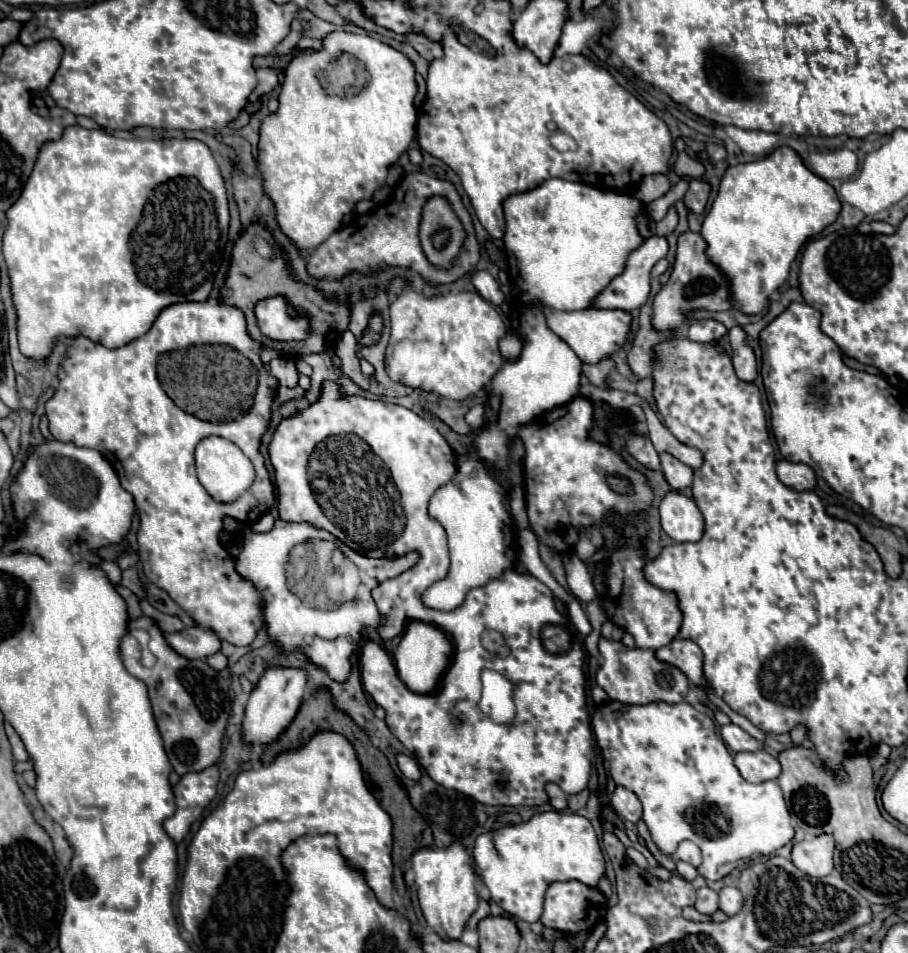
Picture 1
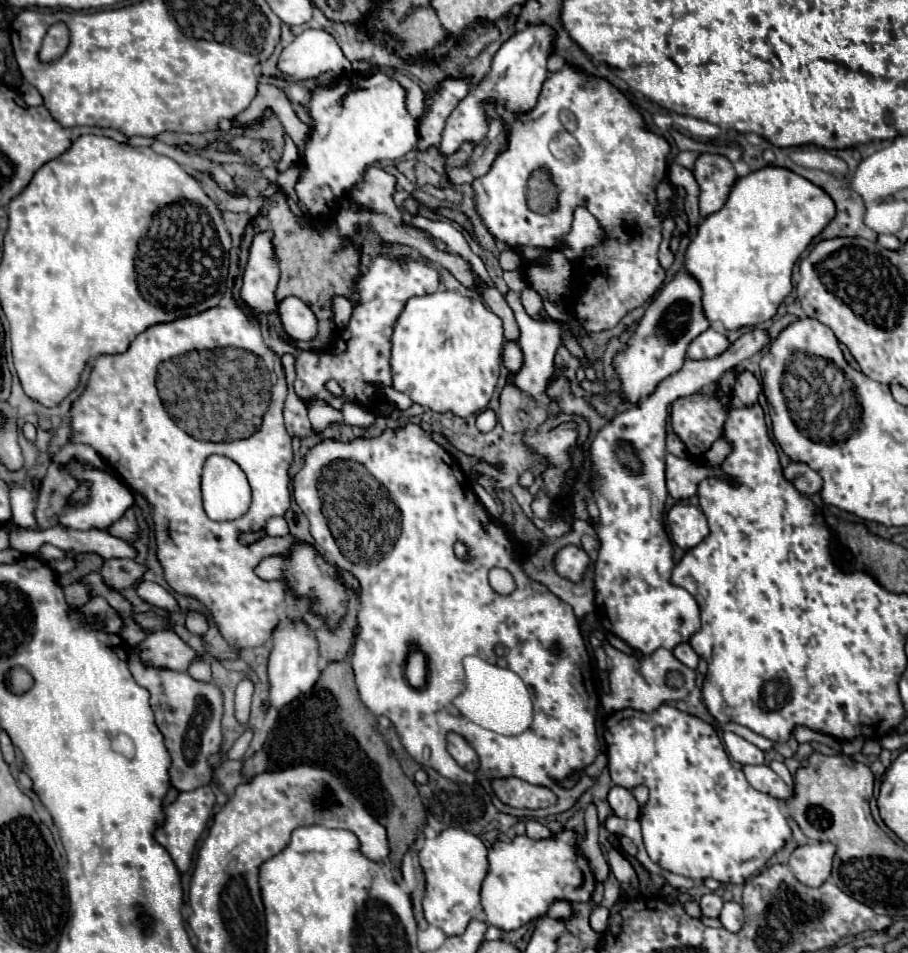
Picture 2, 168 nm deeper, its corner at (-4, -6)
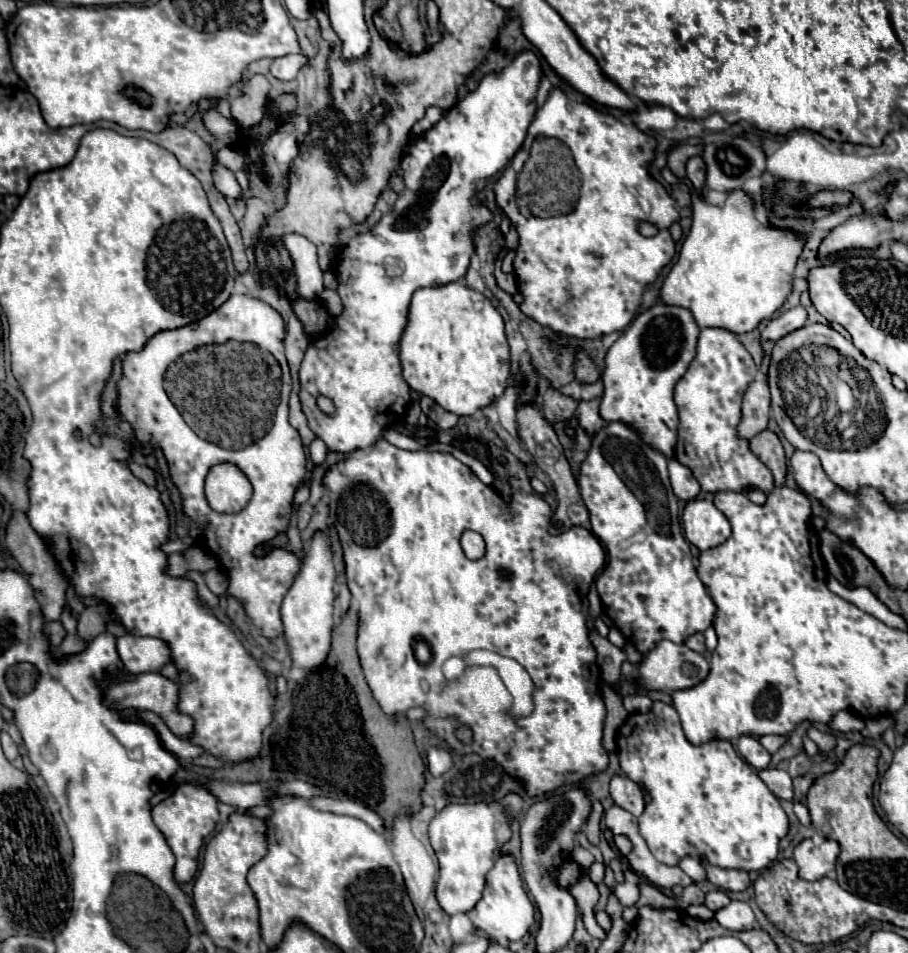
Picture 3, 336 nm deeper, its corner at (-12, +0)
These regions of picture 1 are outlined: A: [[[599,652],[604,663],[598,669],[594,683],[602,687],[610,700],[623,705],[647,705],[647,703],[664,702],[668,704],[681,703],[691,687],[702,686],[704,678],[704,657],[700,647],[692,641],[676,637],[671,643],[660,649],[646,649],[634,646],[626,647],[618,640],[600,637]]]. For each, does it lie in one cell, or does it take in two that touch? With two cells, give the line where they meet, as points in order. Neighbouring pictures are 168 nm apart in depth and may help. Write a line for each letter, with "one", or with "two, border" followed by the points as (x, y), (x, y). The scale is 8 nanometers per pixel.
A: two, border (655, 651), (654, 655), (656, 657), (666, 663), (673, 664), (687, 678), (690, 687)

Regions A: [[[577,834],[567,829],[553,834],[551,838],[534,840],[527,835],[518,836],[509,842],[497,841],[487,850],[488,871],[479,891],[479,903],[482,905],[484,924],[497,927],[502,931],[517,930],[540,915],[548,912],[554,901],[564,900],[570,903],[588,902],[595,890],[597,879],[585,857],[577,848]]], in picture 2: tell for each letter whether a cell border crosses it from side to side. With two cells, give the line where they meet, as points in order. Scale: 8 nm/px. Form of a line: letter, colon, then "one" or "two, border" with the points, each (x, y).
A: one

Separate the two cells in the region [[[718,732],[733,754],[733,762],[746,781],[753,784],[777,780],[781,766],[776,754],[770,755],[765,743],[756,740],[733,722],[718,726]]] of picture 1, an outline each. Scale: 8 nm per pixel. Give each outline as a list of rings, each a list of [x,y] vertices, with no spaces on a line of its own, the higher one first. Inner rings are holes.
[[[733,722],[718,726],[718,732],[731,753],[758,751],[758,749],[765,747],[765,743],[756,740],[755,737],[749,735],[749,733]]]
[[[767,748],[758,751],[741,751],[733,754],[733,762],[746,781],[753,784],[763,783],[768,780],[777,780],[781,766],[776,754],[770,755]]]

